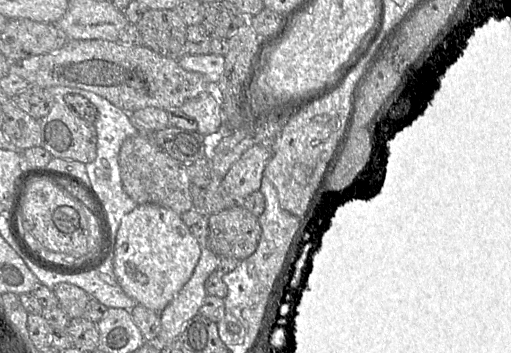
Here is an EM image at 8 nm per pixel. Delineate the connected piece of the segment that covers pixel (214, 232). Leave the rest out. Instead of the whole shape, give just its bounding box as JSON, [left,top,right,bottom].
[207,205,260,260]

